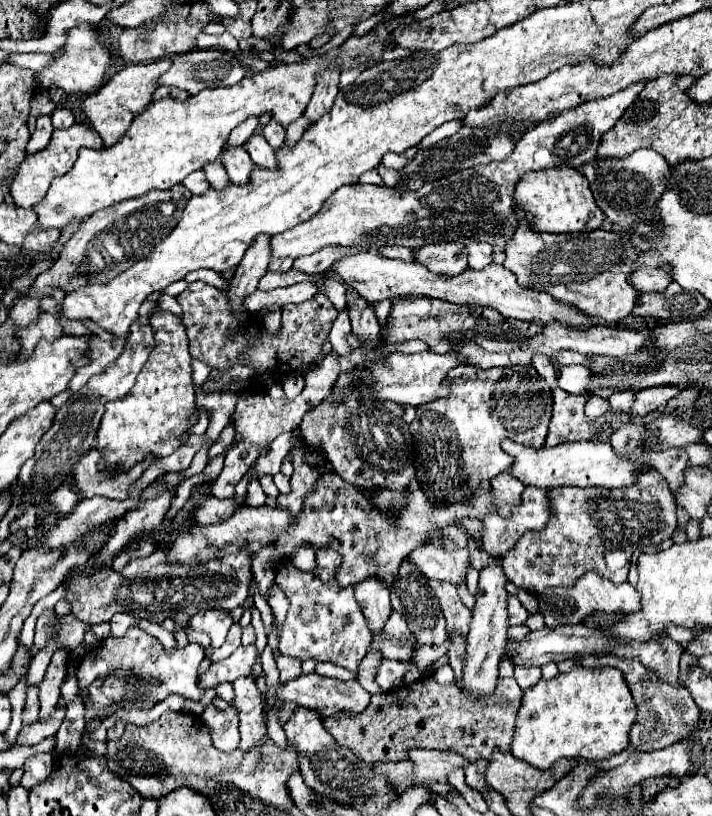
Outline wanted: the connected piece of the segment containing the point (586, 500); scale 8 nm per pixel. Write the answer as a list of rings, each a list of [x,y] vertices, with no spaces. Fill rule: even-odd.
[[[640,470],[636,482],[628,488],[548,488],[552,516],[538,532],[526,532],[516,546],[502,556],[502,566],[510,582],[530,592],[542,592],[550,586],[570,586],[582,574],[596,572],[614,584],[628,578],[630,558],[646,532],[664,532],[660,524],[668,522],[668,538],[678,528],[676,500],[668,482],[656,470]]]

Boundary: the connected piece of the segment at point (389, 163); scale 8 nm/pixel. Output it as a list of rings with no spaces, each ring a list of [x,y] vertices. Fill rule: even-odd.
[[[418,146],[410,148],[410,150],[404,150],[402,154],[394,154],[394,152],[388,152],[384,158],[382,158],[382,164],[386,168],[392,168],[392,170],[400,170],[402,166],[406,166],[406,162],[410,162],[410,158],[414,158],[414,154],[418,152]]]

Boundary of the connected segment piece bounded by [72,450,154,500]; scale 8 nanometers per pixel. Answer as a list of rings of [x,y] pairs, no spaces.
[[[90,450],[80,458],[80,462],[74,468],[72,486],[84,498],[92,498],[92,496],[104,496],[104,498],[116,498],[116,500],[128,498],[128,486],[136,478],[140,478],[140,474],[154,462],[154,458],[146,458],[138,466],[132,466],[130,470],[126,470],[118,476],[110,476],[96,468],[98,458],[100,458],[98,450]]]

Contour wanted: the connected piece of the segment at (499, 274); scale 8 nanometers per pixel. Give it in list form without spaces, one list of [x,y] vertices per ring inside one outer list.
[[[358,252],[354,256],[346,256],[334,264],[334,272],[340,274],[340,278],[354,288],[362,298],[376,304],[380,300],[398,300],[408,296],[426,296],[426,298],[440,298],[456,306],[482,306],[482,308],[494,308],[506,318],[516,320],[528,320],[544,326],[546,322],[566,322],[570,326],[594,326],[598,320],[592,320],[584,314],[578,314],[566,304],[554,302],[550,294],[528,290],[518,286],[514,274],[506,270],[502,264],[488,264],[482,270],[464,270],[458,276],[448,274],[430,274],[428,270],[422,270],[418,262],[402,262],[402,260],[388,260],[382,258],[376,252]]]

